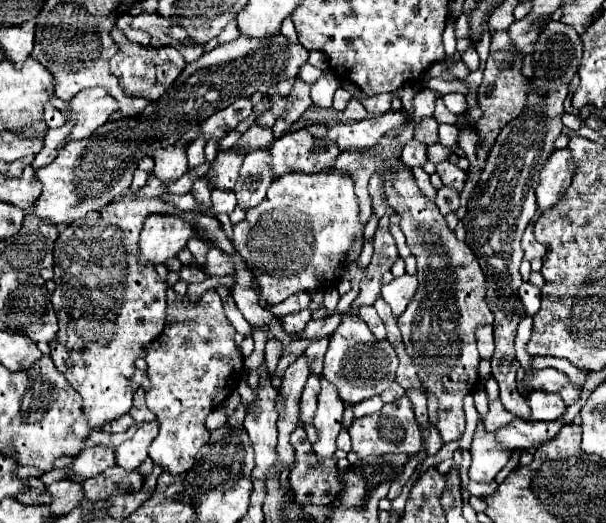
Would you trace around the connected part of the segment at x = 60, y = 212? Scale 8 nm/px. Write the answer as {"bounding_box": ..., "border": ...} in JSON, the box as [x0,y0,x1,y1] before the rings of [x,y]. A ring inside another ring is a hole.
{"bounding_box":[28,35,308,225],"border":[[[284,35],[264,39],[264,43],[238,37],[236,41],[218,45],[210,53],[204,53],[198,61],[186,65],[170,91],[156,103],[150,103],[144,109],[144,115],[106,123],[100,131],[96,131],[96,135],[68,143],[60,149],[58,157],[50,165],[36,171],[38,181],[42,183],[42,193],[28,213],[48,219],[54,225],[68,225],[90,211],[100,211],[128,191],[140,157],[148,157],[160,147],[174,145],[190,125],[206,121],[230,101],[250,97],[256,91],[266,93],[270,85],[298,75],[298,69],[306,61],[308,51],[300,43],[292,45]]]}

